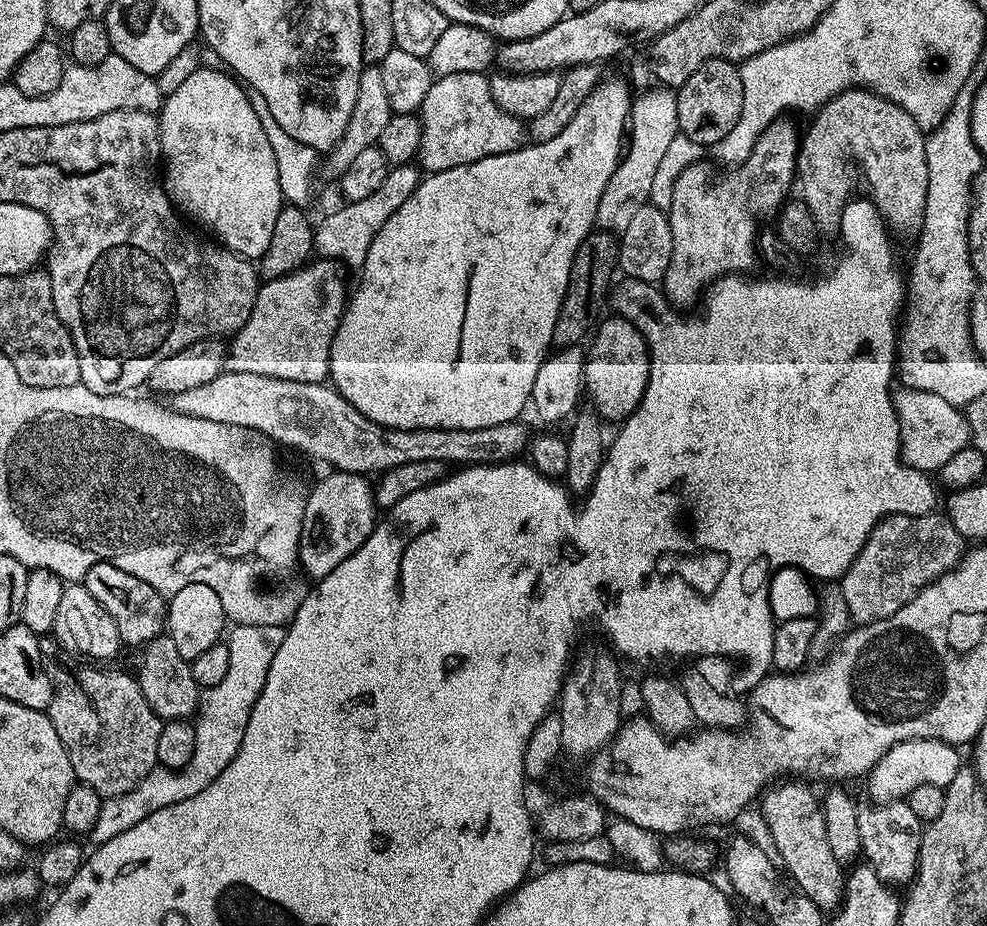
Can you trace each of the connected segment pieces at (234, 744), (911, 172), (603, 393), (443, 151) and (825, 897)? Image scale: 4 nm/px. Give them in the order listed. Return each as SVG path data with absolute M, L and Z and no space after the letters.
M237 624L227 633L230 666L226 678L222 678L218 686L203 689L198 715L194 720L197 738L194 756L180 771L157 766L150 774L146 774L142 782L138 782L138 786L134 786L134 790L121 796L107 797L98 822L90 833L91 839L96 839L97 845L110 842L110 838L118 838L118 834L126 834L130 826L138 826L142 818L150 818L154 810L163 810L165 806L174 806L178 802L186 802L186 798L194 798L194 794L202 794L202 790L206 790L206 786L210 786L210 782L214 782L214 778L218 778L218 774L222 774L222 770L230 766L230 762L238 754L238 746L242 746L246 722L250 722L254 702L266 682L270 662L274 662L274 654L278 654L278 646L282 646L284 633L285 629L278 626L245 624Z
M848 88L840 92L832 97L831 108L832 128L822 117L814 117L796 153L798 196L810 206L810 214L814 214L817 225L821 229L839 229L840 164L857 164L868 183L867 195L885 221L893 229L901 228L904 232L919 229L924 221L928 189L925 129L918 127L902 106L867 88Z
M615 314L609 316L609 320L604 318L599 321L587 345L583 391L587 399L588 396L592 399L591 407L597 416L605 421L623 422L642 402L652 357L648 354L648 344L644 341L644 335L632 323Z
M484 72L446 74L433 79L430 90L426 90L426 98L422 98L422 106L418 113L422 126L418 164L425 173L454 170L454 166L466 166L470 162L478 162L482 158L506 154L525 147L525 121L518 119L514 114L506 114L506 110L502 110L498 106L498 102L494 102L488 82L489 77Z
M796 778L787 782L773 783L759 801L760 812L768 823L772 844L776 847L775 855L778 860L780 855L779 863L786 872L788 867L787 875L789 877L792 875L796 879L796 884L800 887L797 889L820 909L835 910L844 899L846 872L838 862L838 858L834 858L834 850L830 850L825 809L818 796L815 796L807 786L809 787L807 783Z

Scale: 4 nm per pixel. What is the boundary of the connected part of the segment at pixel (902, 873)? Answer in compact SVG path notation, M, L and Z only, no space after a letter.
M907 799L891 800L889 804L872 802L869 805L869 808L861 807L856 813L863 859L872 865L884 884L911 885L918 866L922 822L914 818L914 810L910 810Z

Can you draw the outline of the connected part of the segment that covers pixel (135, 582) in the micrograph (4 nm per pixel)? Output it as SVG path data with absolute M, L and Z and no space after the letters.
M100 560L90 566L82 583L86 590L90 590L90 594L94 594L94 598L98 598L98 602L102 602L106 614L114 618L121 645L145 646L165 631L168 615L166 598L158 590L154 590L154 586L142 582L142 578L134 578L134 574L126 574L126 570L118 570L118 566Z

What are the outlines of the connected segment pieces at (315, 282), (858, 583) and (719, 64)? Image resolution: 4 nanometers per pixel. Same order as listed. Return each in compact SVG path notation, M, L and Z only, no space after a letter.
M323 258L309 259L303 268L296 268L293 272L287 272L285 276L274 276L265 279L256 289L256 301L254 310L250 310L250 318L231 337L230 343L226 348L224 366L227 371L237 372L238 374L262 374L266 378L286 378L287 380L297 380L298 382L314 382L319 384L329 379L328 367L330 366L330 346L334 342L334 334L338 330L340 320L344 316L346 305L341 301L341 295L346 291L345 285L340 285L340 280L336 277L337 265L333 261Z
M933 510L921 516L894 514L876 523L858 558L854 558L839 581L853 625L878 622L898 614L926 585L959 564L966 551L965 541L947 515L938 513Z
M707 60L702 66L698 66L698 70L694 70L694 74L690 74L690 78L686 78L686 82L676 92L676 101L678 102L680 135L694 141L697 146L719 144L722 138L726 138L726 134L730 134L730 130L734 130L742 114L744 79L740 77L739 67L731 60Z

